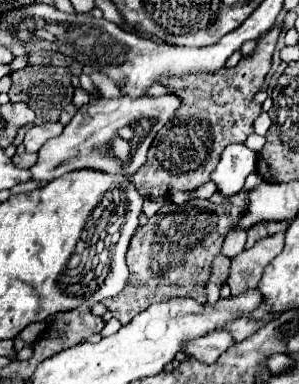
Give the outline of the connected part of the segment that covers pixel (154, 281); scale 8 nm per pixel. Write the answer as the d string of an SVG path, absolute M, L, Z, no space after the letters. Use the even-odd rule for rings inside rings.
M241 190L235 196L223 196L215 192L207 200L193 200L183 206L183 210L161 210L151 216L145 226L139 226L131 248L127 252L129 280L127 286L113 298L103 300L109 312L121 322L127 324L139 312L143 312L153 302L165 302L175 296L191 296L205 302L205 282L211 270L213 258L221 252L223 240L231 226L247 214L249 192Z

